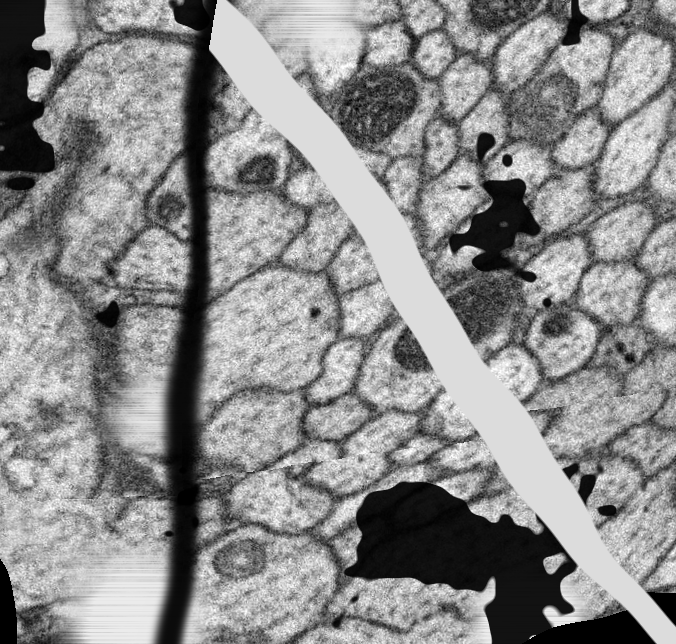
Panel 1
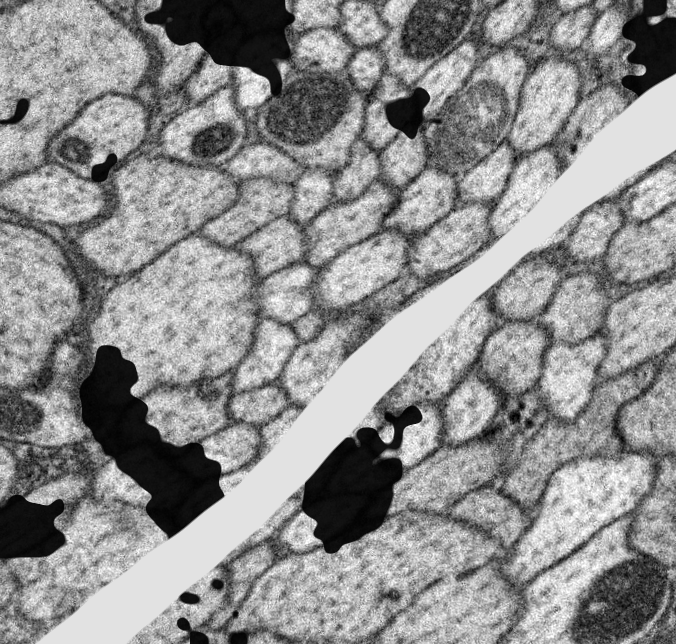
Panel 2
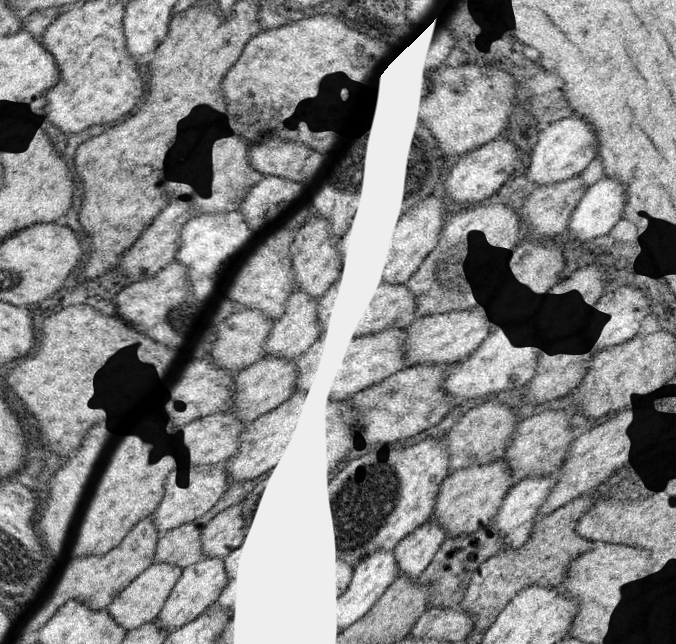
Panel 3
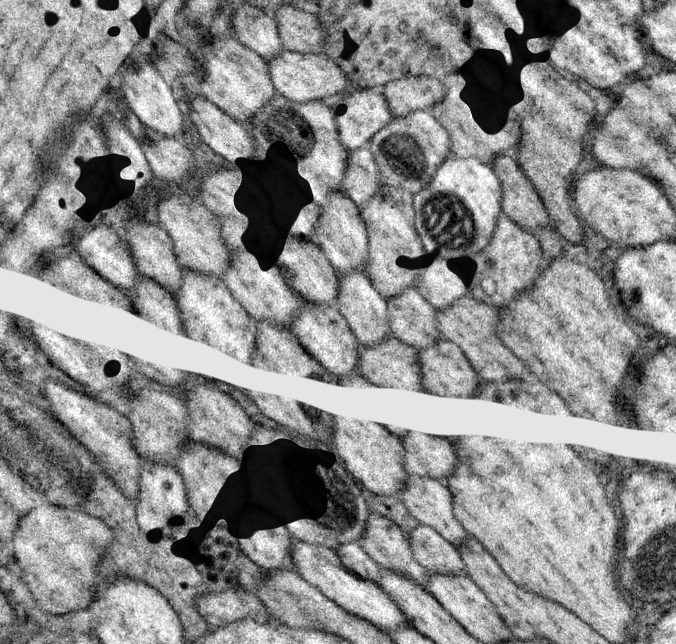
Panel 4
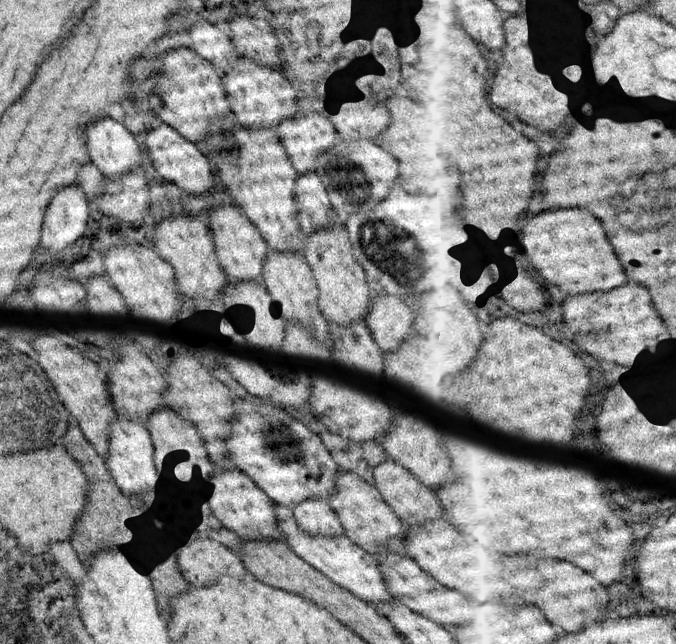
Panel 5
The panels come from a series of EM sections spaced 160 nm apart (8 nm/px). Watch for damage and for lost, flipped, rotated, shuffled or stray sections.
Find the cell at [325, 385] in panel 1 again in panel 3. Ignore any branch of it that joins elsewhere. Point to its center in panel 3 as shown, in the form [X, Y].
[192, 493]

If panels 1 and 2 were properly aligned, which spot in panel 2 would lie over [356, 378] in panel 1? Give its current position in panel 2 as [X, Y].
[304, 350]

